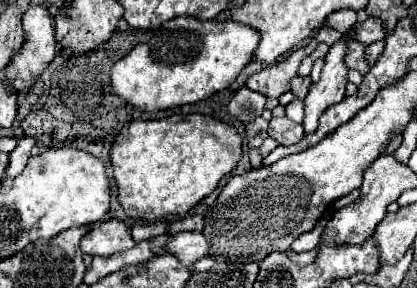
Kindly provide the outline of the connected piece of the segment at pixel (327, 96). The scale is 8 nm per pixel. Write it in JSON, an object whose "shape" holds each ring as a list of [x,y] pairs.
{"shape":[[[349,34],[337,44],[333,44],[325,56],[325,66],[321,72],[319,82],[311,84],[309,94],[305,98],[305,120],[303,128],[305,134],[315,132],[319,126],[319,116],[333,104],[341,102],[345,98],[345,84],[347,84],[347,66],[345,66],[345,54],[347,54],[347,42],[351,40]]]}

